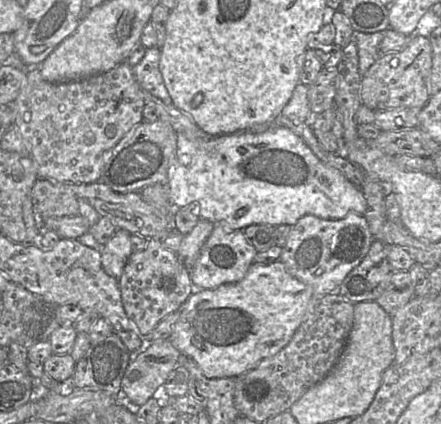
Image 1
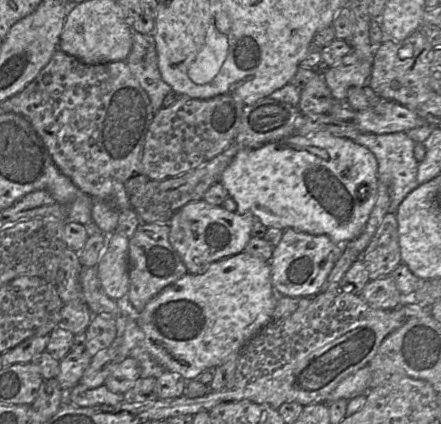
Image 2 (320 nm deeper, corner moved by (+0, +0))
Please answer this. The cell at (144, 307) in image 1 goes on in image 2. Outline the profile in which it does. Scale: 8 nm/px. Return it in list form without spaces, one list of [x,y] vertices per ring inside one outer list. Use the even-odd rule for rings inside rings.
[[[169,223],[140,224],[129,239],[129,290],[127,296],[138,313],[163,288],[188,273],[186,266],[169,242],[169,232]]]

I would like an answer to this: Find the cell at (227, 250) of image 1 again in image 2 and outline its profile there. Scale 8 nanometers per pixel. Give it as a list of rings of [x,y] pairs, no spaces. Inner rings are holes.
[[[203,199],[191,201],[180,208],[169,221],[169,242],[191,274],[203,274],[208,266],[244,251],[251,238],[254,215],[238,214],[222,206],[212,206]]]

